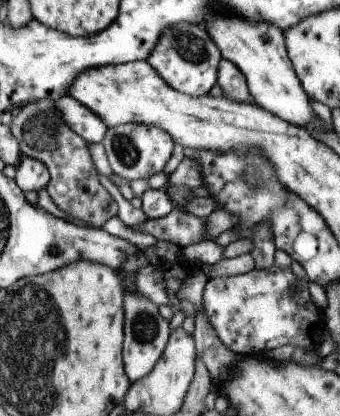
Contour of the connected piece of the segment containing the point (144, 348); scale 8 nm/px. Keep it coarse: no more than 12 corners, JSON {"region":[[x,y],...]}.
{"region":[[123,292],[122,368],[131,385],[153,369],[168,321]]}

